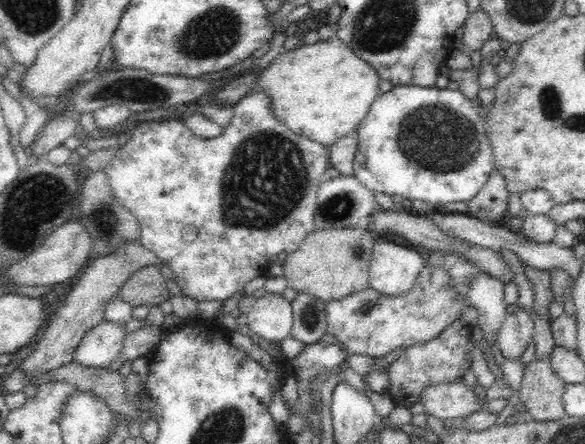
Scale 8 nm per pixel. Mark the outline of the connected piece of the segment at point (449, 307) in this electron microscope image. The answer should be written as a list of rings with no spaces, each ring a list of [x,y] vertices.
[[[424,264],[410,293],[386,297],[368,287],[338,300],[324,304],[327,332],[333,334],[347,352],[371,357],[383,357],[389,352],[412,344],[428,342],[442,328],[462,316],[462,295],[456,295],[450,285],[450,275],[442,267]]]

